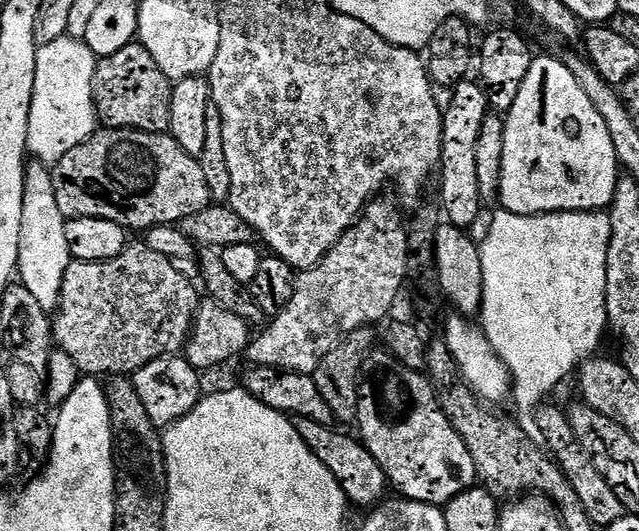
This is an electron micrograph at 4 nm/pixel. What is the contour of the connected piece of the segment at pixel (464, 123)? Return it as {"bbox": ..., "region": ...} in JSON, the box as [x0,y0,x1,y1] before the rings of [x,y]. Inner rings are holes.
{"bbox":[437,80,488,228],"region":[[[463,80],[453,87],[454,99],[444,110],[442,119],[442,161],[438,182],[437,205],[441,209],[441,217],[447,223],[459,228],[469,227],[469,222],[478,218],[480,195],[478,181],[472,177],[476,168],[476,140],[480,134],[482,121],[488,113],[488,95],[477,81]]]}

